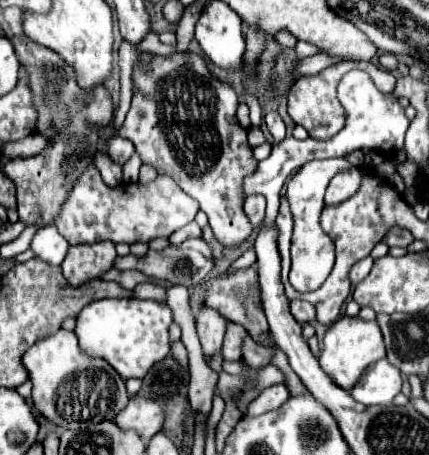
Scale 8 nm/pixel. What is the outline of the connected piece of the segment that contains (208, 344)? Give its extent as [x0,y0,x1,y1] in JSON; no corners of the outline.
[196,306,226,360]

